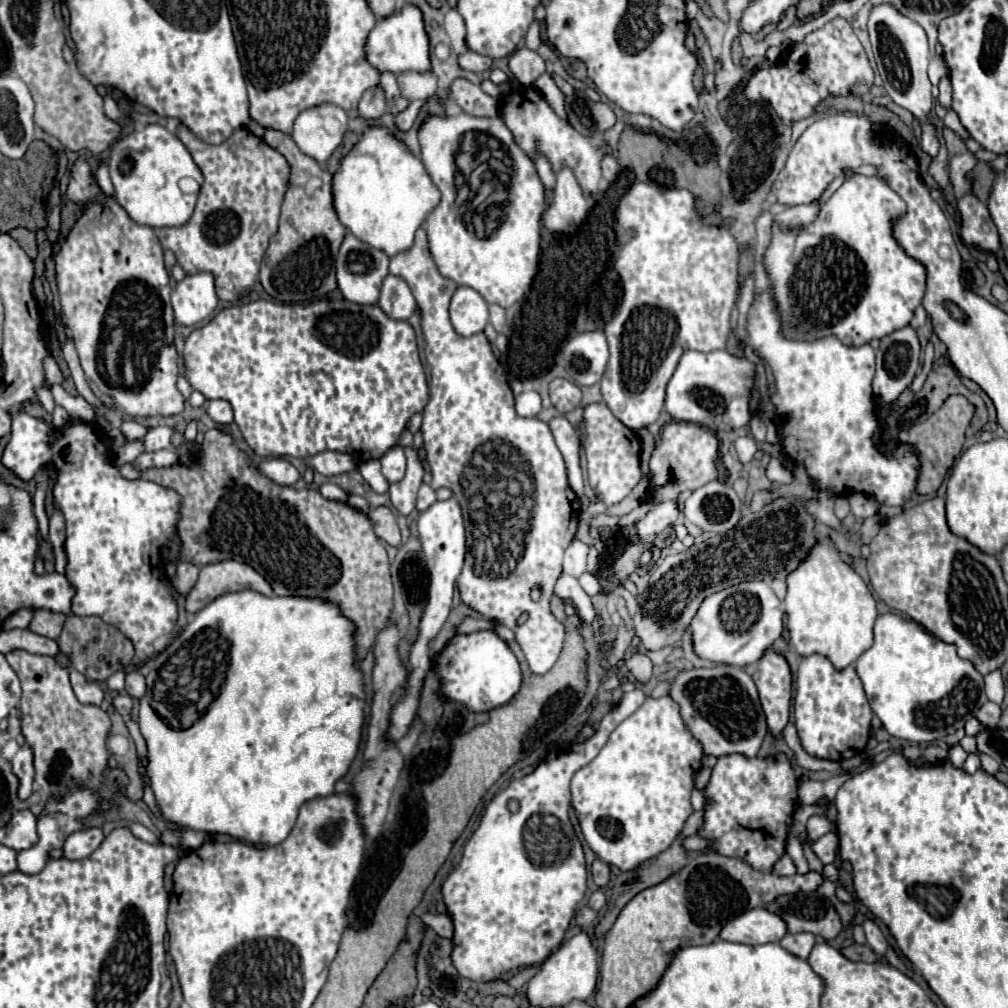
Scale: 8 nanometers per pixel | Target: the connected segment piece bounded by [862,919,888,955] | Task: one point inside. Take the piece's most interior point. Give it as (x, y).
(876, 940)

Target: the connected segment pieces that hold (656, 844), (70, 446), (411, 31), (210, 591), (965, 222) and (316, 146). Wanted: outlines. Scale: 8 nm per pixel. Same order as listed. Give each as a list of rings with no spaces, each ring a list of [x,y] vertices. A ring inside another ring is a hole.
[[[668,695],[660,699],[648,697],[634,715],[624,719],[612,731],[608,743],[592,759],[592,763],[576,771],[572,777],[572,807],[576,811],[582,835],[596,857],[608,865],[620,867],[622,871],[630,871],[642,861],[668,849],[692,813],[690,793],[694,789],[694,777],[702,767],[700,759],[702,745],[692,737],[680,717],[678,705]]]
[[[26,411],[12,415],[12,433],[2,453],[2,465],[10,469],[22,481],[30,481],[44,465],[56,469],[56,483],[52,489],[54,507],[62,511],[66,521],[66,577],[76,589],[72,597],[74,615],[96,615],[108,625],[116,625],[136,649],[136,659],[146,661],[156,654],[154,641],[160,635],[168,635],[178,619],[176,599],[172,595],[172,585],[160,567],[160,547],[176,531],[180,519],[182,497],[164,485],[144,481],[124,479],[116,467],[110,451],[106,433],[98,431],[88,423],[70,423],[64,429],[56,431],[44,419],[32,417]]]
[[[404,5],[400,13],[390,15],[386,19],[378,19],[372,33],[368,35],[368,45],[364,45],[366,51],[366,61],[376,67],[380,73],[392,71],[392,73],[402,73],[402,71],[418,71],[426,73],[430,71],[430,57],[428,57],[428,37],[424,31],[424,21],[422,13],[416,5]]]
[[[218,561],[216,565],[204,565],[200,569],[196,585],[186,597],[186,611],[196,613],[220,595],[244,589],[272,595],[270,583],[260,577],[260,573],[256,573],[250,565],[238,561]]]
[[[972,193],[958,199],[958,213],[962,219],[960,235],[966,245],[978,245],[984,251],[996,253],[1000,249],[1000,235],[990,219],[988,207]]]
[[[316,105],[304,109],[292,129],[292,139],[302,153],[324,163],[342,143],[348,129],[348,115],[338,105]]]

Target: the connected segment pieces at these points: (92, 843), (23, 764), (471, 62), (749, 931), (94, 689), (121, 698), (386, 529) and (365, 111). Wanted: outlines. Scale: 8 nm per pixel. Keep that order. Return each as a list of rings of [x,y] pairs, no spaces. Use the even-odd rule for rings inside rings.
[[[90,827],[90,829],[82,829],[82,831],[76,831],[72,835],[68,835],[62,851],[64,851],[64,857],[70,859],[70,861],[78,861],[78,859],[84,859],[88,857],[100,843],[102,843],[104,835],[100,829],[96,827]]]
[[[22,747],[14,759],[10,761],[12,763],[12,771],[14,775],[20,779],[20,787],[18,787],[18,799],[24,801],[30,797],[32,793],[32,781],[34,781],[34,765],[32,765],[32,751],[30,747]]]
[[[466,49],[462,55],[458,55],[458,65],[466,71],[474,71],[474,73],[480,73],[480,71],[486,71],[486,69],[492,69],[492,59],[490,57],[484,57],[480,53],[474,53],[470,49]]]
[[[762,907],[742,913],[740,917],[728,921],[728,925],[724,925],[724,929],[720,931],[720,939],[746,945],[776,943],[784,935],[786,935],[784,921]]]
[[[68,669],[70,673],[70,683],[72,683],[72,691],[76,693],[76,699],[84,705],[100,705],[102,703],[102,689],[96,681],[86,679],[82,673],[78,673],[76,669]]]
[[[118,695],[112,703],[122,717],[130,717],[130,713],[132,713],[132,697],[130,695]]]
[[[376,507],[368,513],[368,517],[374,521],[376,535],[386,541],[388,545],[400,545],[400,529],[396,523],[396,515],[388,507]]]
[[[380,85],[364,91],[364,97],[358,105],[358,113],[364,119],[378,119],[386,109],[388,109],[388,101],[386,101],[384,89],[380,89]]]

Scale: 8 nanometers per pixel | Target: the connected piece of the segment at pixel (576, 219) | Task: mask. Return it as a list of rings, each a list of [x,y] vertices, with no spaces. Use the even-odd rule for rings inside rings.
[[[562,169],[556,175],[554,197],[542,213],[542,223],[550,233],[568,233],[582,225],[588,209],[588,199],[584,197],[574,173],[570,169]]]

